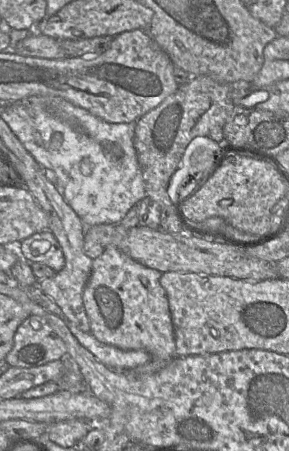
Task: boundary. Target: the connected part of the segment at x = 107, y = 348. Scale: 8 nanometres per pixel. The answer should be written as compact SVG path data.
M62 310L58 317L65 323L72 335L83 347L99 362L111 369L129 371L147 364L152 359L151 355L143 350L122 350L98 341L91 332L80 330L66 317Z

